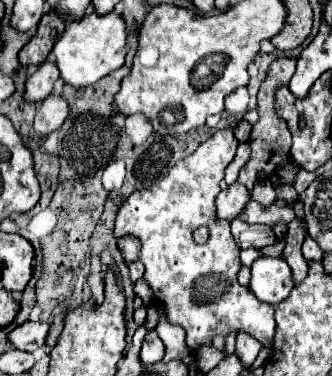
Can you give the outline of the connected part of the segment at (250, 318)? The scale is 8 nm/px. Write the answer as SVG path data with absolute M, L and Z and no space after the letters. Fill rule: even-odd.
M222 128L216 130L206 142L202 142L194 154L178 160L170 174L164 176L162 180L154 182L150 188L142 188L132 192L124 204L120 206L120 212L116 216L116 226L114 226L114 236L134 236L140 240L142 248L138 252L138 258L144 262L146 272L144 280L154 292L154 302L164 308L166 318L170 324L182 326L186 332L186 346L190 350L196 350L202 344L212 344L212 338L222 334L228 336L230 332L250 332L256 340L260 340L266 348L272 346L272 338L276 332L276 322L274 322L274 306L260 302L248 286L238 284L238 272L242 268L240 264L240 248L232 238L230 232L230 222L220 220L216 216L216 196L220 192L220 180L224 178L226 166L234 160L238 140L232 132L232 128ZM198 226L206 226L210 230L210 238L206 244L196 244L192 238L192 232Z

